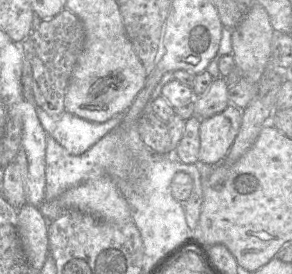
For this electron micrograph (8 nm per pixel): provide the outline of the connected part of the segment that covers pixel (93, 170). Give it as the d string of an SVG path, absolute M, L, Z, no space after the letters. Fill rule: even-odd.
M116 126L81 155L68 153L53 137L47 135L45 157L45 201L54 200L69 188L87 180L100 176L107 176L108 167L112 166L113 162L114 144L121 137L120 134L127 134L128 132L129 131L126 131L124 128Z

